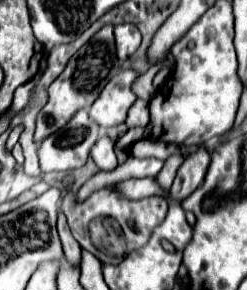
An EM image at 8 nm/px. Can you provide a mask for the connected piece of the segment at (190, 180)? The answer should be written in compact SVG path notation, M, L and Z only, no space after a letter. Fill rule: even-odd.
M201 146L195 154L185 158L181 168L177 170L175 182L173 182L171 190L169 190L169 200L181 202L191 192L195 192L199 188L199 184L203 182L207 166L209 166L209 152L207 152L205 146Z

